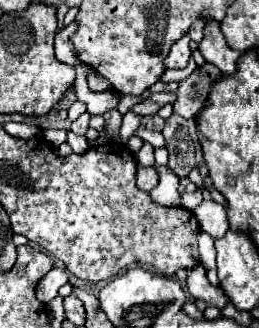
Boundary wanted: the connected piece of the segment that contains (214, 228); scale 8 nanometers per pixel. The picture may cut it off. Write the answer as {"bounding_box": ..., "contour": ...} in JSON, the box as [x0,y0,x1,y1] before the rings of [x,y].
{"bounding_box":[193,201,229,239],"contour":[[[201,201],[193,209],[193,215],[199,221],[201,231],[209,233],[213,239],[221,239],[229,231],[225,207],[219,205],[219,203],[215,203],[215,201]]]}

